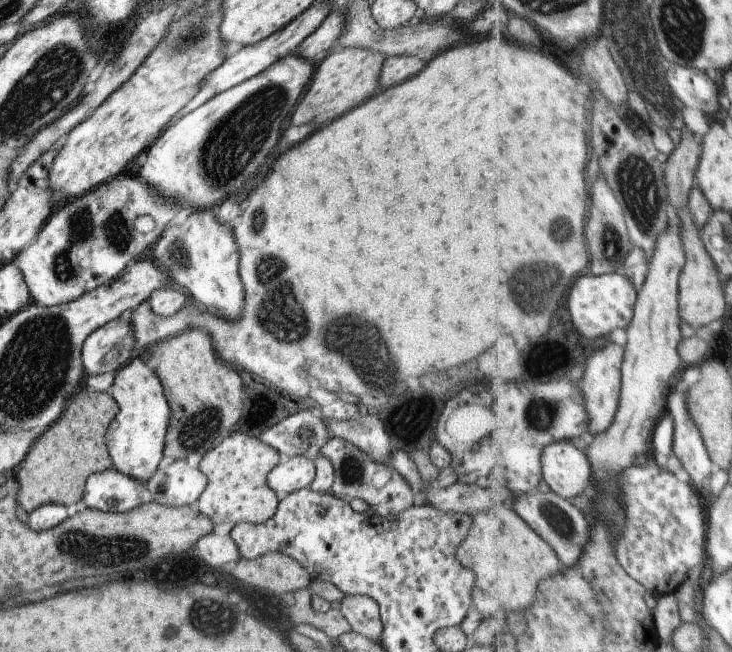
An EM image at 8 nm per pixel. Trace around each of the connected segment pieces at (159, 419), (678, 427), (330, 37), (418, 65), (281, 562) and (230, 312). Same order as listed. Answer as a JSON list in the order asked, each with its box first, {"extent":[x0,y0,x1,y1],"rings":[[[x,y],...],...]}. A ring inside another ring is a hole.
[{"extent":[104,357,170,482],"rings":[[[138,357],[114,373],[109,393],[118,409],[104,434],[107,452],[111,458],[111,466],[108,469],[147,482],[147,478],[155,472],[157,463],[162,457],[170,409],[155,372],[145,366]]]},{"extent":[669,388,715,490],"rings":[[[689,388],[685,391],[673,390],[669,394],[669,412],[674,416],[675,425],[674,454],[686,469],[686,472],[691,478],[692,485],[696,485],[697,488],[701,490],[701,488],[705,488],[705,486],[709,484],[709,478],[711,478],[711,472],[715,470],[715,464],[711,462],[709,452],[707,452],[707,448],[705,448],[705,444],[703,444],[703,438],[701,438],[701,430],[697,428],[697,424],[695,424],[695,420],[693,420],[693,416],[691,416],[691,412],[689,412],[689,406],[687,406],[687,392],[689,392]]]},{"extent":[293,12,343,65],"rings":[[[331,12],[319,24],[317,30],[307,36],[293,53],[303,56],[307,62],[316,65],[332,50],[341,32],[343,32],[343,12]]]},{"extent":[379,55,426,88],"rings":[[[397,55],[386,57],[385,62],[381,64],[381,72],[379,72],[380,88],[387,86],[395,86],[407,78],[411,78],[413,74],[417,74],[426,62],[417,58],[417,56]]]},{"extent":[227,552,310,597],"rings":[[[267,552],[257,558],[239,558],[227,570],[239,582],[269,590],[278,597],[285,593],[307,589],[310,576],[294,561],[282,552]]]},{"extent":[145,208,243,320],"rings":[[[216,208],[195,210],[185,218],[184,223],[163,230],[147,249],[145,256],[163,269],[172,284],[184,289],[188,299],[199,304],[211,316],[225,316],[225,320],[239,320],[243,314],[243,284],[239,280],[238,250],[233,238],[233,228],[229,224],[219,224],[215,218]]]}]

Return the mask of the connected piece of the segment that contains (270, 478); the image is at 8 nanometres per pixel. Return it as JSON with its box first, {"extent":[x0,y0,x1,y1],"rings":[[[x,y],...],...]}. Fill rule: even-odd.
{"extent":[266,456,315,501],"rings":[[[294,456],[279,459],[267,473],[266,484],[275,492],[277,500],[280,501],[289,493],[309,487],[314,476],[315,469],[312,461],[304,456]]]}

